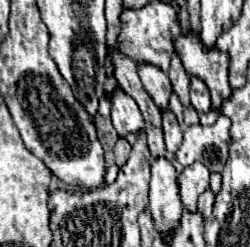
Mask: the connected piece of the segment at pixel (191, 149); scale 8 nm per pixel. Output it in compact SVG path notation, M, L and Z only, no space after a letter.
M219 115L219 119L209 125L191 125L183 133L183 143L177 149L177 161L187 167L195 161L201 161L209 171L221 173L225 167L225 161L229 157L229 135L231 121L225 115Z

